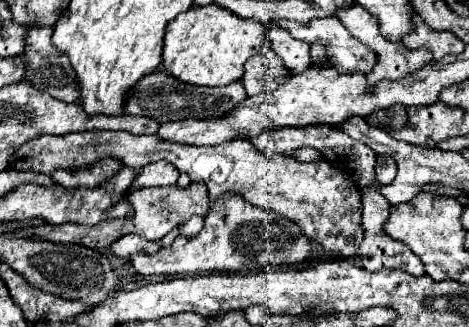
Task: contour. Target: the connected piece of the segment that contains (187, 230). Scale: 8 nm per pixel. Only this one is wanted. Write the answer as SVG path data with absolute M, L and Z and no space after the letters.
M192 216L192 220L186 220L182 226L180 226L180 234L182 236L196 236L204 226L204 218L202 216Z

